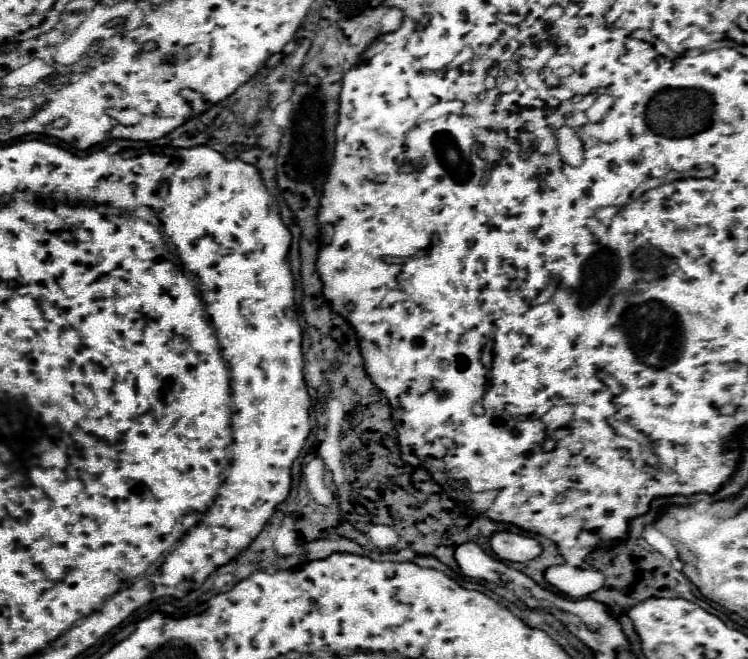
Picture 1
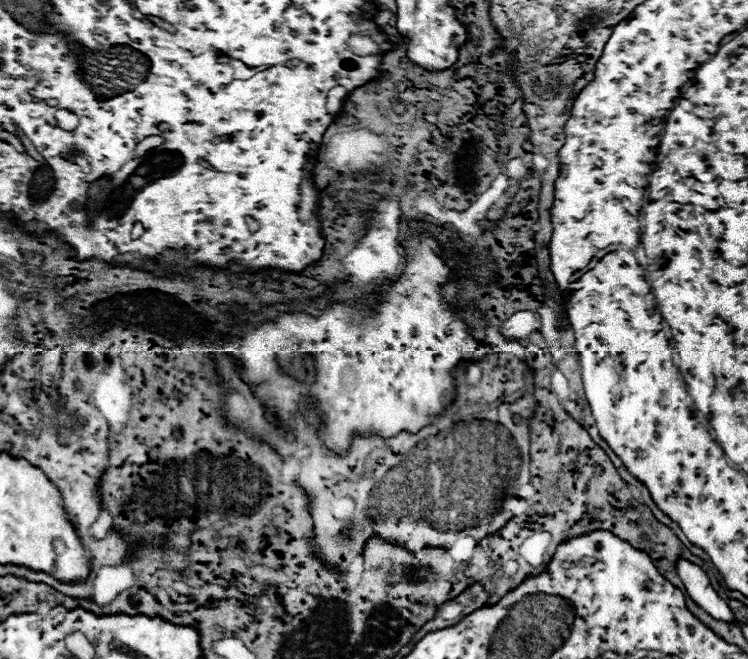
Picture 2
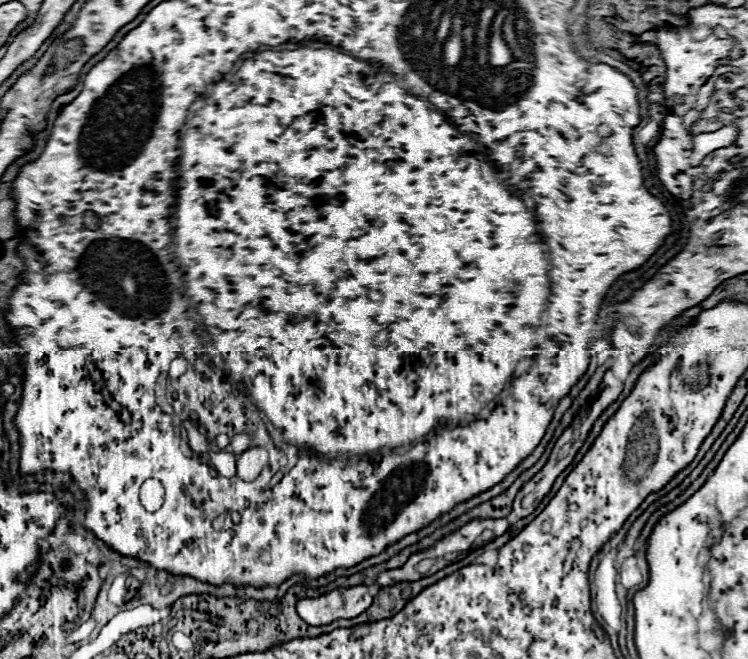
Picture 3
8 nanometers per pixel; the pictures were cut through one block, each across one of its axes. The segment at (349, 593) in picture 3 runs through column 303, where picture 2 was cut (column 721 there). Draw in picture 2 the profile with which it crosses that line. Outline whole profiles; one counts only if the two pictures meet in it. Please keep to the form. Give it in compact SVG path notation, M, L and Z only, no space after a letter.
M678 560L676 570L678 570L682 584L686 586L686 592L698 606L702 606L710 616L714 616L718 620L732 622L732 612L730 612L728 604L716 594L716 590L712 588L712 584L702 568L690 564L688 560Z

